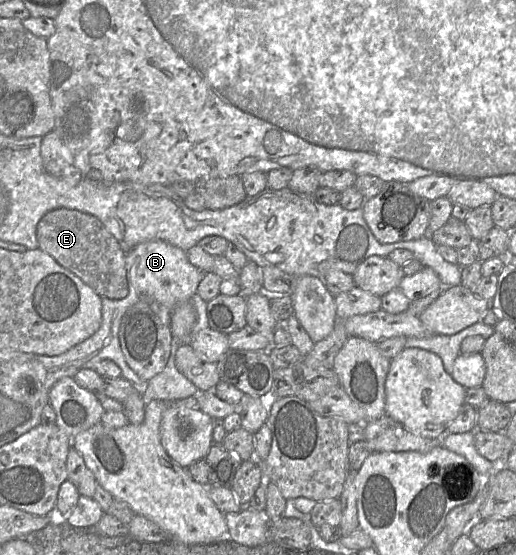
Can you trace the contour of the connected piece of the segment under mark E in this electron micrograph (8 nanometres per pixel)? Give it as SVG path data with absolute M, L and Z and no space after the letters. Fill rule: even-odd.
M53 209L40 219L37 240L39 249L78 276L100 297L122 299L128 295L126 253L95 216L72 209Z

